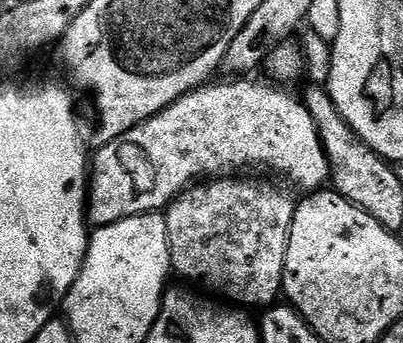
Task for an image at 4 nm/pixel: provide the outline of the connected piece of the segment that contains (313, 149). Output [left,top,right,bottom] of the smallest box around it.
[85,81,331,227]

